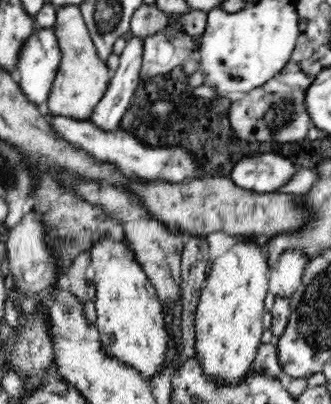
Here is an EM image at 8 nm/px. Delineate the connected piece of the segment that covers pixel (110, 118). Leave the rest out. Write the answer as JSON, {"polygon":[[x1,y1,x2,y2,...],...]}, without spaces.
{"polygon":[[129,34,120,55,120,64,112,73,104,99,97,105,89,121,93,121,106,131,117,131,120,128,123,115,130,110,139,83,143,51,145,51,145,38]]}

